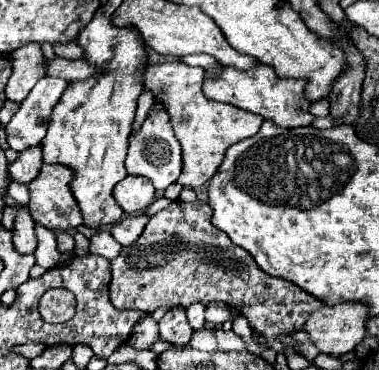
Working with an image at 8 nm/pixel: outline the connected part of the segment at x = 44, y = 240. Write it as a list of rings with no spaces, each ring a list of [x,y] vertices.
[[[35,223],[35,235],[39,239],[39,245],[37,245],[37,251],[35,251],[35,261],[45,269],[55,267],[59,263],[61,255],[63,255],[57,247],[55,233],[51,229],[45,229],[45,227]]]

